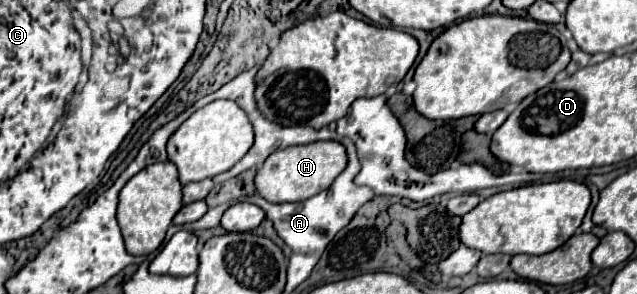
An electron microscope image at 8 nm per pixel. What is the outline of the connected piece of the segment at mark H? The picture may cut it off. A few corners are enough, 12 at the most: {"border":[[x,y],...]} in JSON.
{"border":[[338,141],[280,149],[254,177],[270,203],[306,201],[346,167]]}

